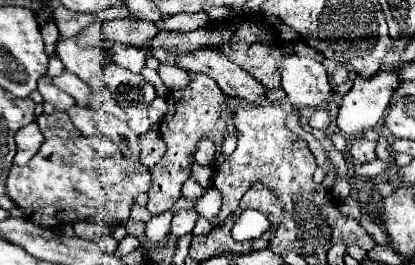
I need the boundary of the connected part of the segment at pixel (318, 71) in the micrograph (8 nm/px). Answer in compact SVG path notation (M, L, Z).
M293 54L283 58L279 68L281 68L281 86L287 92L289 102L297 108L323 106L333 94L323 64L313 58Z

